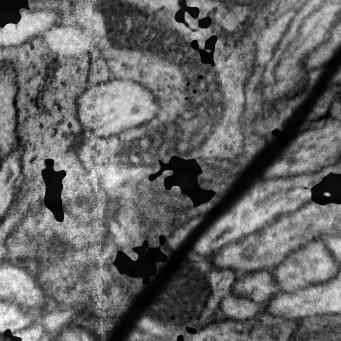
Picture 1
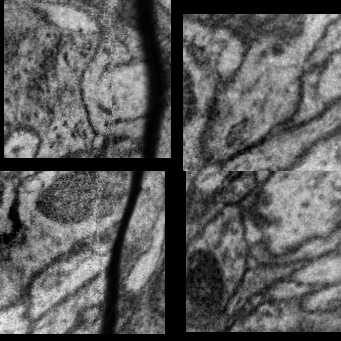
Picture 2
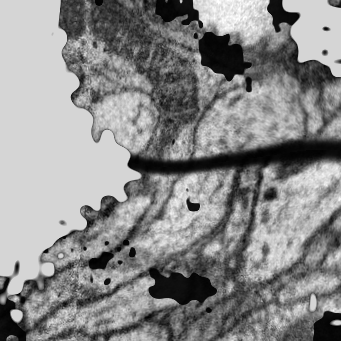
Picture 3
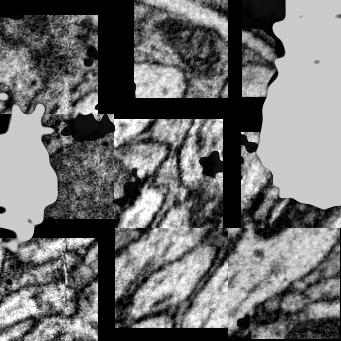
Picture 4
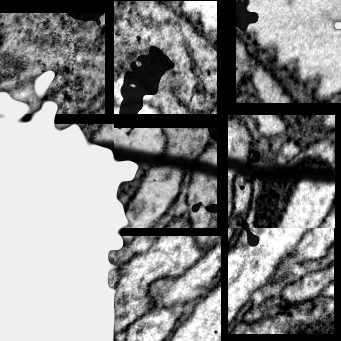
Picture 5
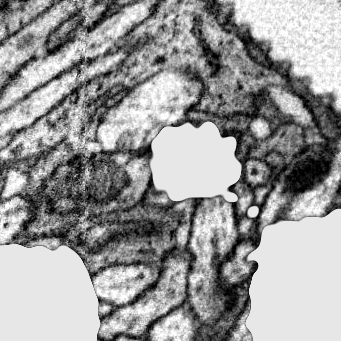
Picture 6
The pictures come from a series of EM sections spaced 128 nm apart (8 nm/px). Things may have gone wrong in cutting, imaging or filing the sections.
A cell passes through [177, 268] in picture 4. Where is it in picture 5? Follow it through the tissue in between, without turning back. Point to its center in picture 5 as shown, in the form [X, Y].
[198, 279]

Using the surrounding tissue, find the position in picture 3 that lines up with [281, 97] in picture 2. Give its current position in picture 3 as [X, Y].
[291, 106]

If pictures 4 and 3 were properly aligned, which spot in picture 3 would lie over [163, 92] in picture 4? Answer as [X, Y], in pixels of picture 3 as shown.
[143, 132]

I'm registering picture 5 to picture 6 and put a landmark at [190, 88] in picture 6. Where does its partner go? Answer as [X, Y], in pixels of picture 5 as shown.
[179, 109]

